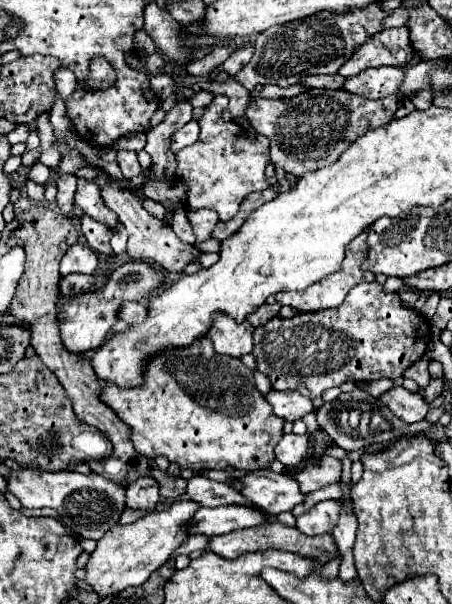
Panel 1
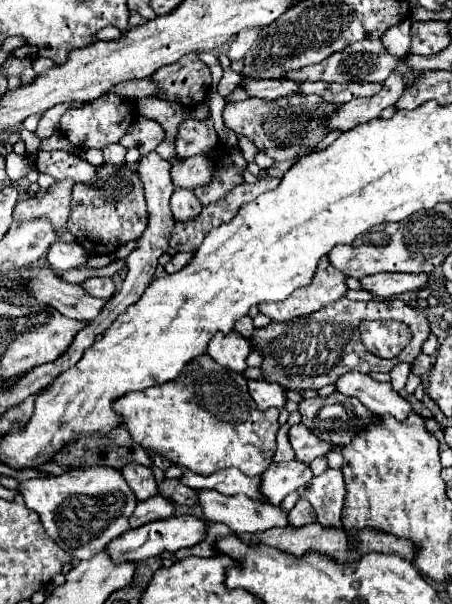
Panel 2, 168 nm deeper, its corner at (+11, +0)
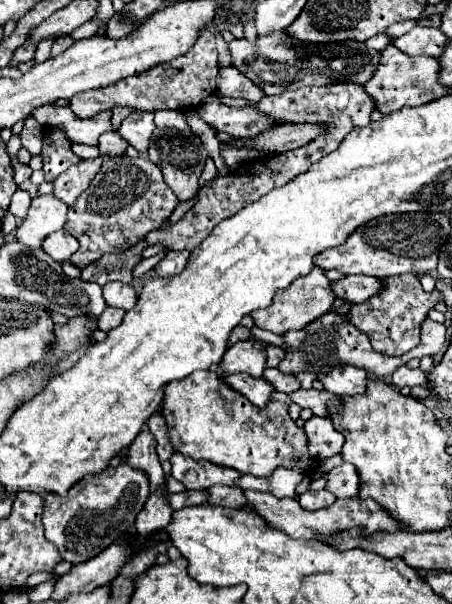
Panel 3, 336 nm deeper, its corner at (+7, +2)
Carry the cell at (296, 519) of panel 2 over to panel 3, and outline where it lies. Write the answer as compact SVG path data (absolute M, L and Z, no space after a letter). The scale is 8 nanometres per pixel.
M318 490L318 492L304 492L298 496L298 502L300 506L304 506L304 510L320 510L320 508L326 508L334 502L336 498L332 498L332 494L328 494L328 490Z

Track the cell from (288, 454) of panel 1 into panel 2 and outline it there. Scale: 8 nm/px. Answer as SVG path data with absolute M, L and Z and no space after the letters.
M296 424L290 428L290 444L296 450L296 460L304 464L310 464L314 458L326 456L334 448L332 444L312 434L304 424Z

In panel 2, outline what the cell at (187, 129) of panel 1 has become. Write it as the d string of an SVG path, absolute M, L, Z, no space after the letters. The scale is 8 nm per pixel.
M136 116L136 120L128 126L124 138L120 138L120 144L126 148L138 148L140 156L146 156L164 140L164 136L166 134L158 122L144 116Z

